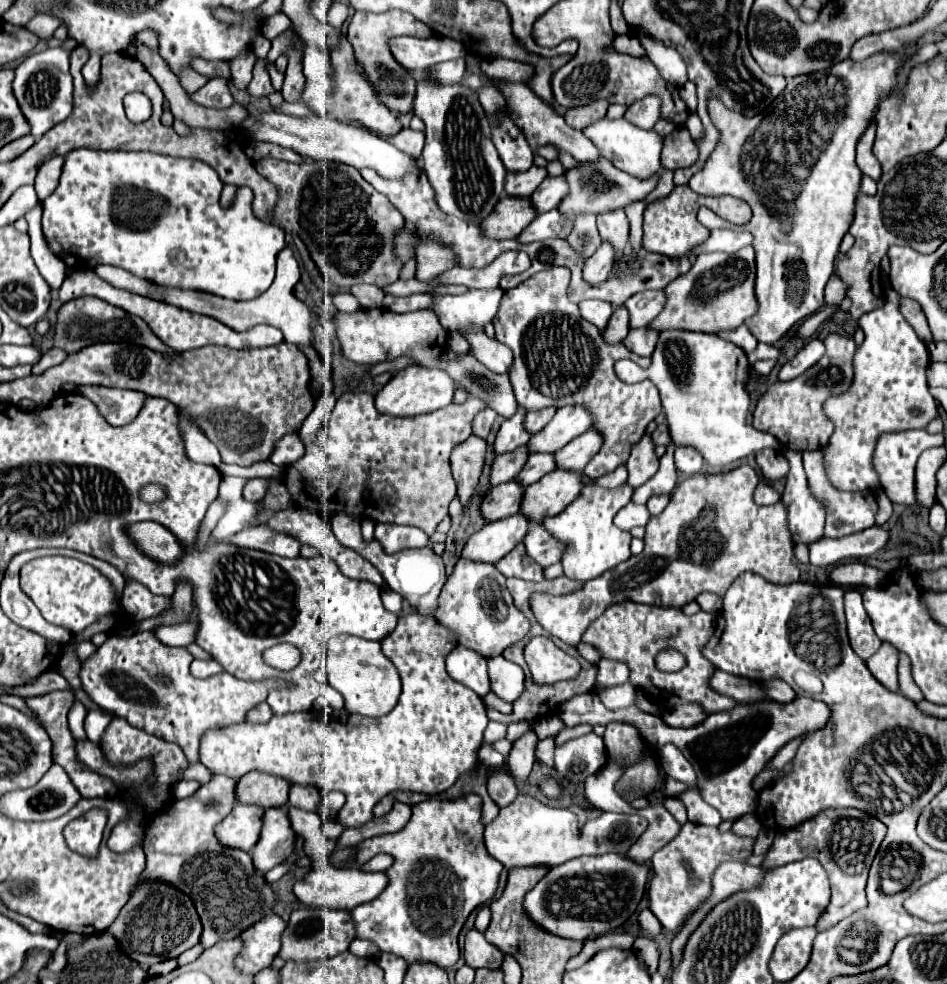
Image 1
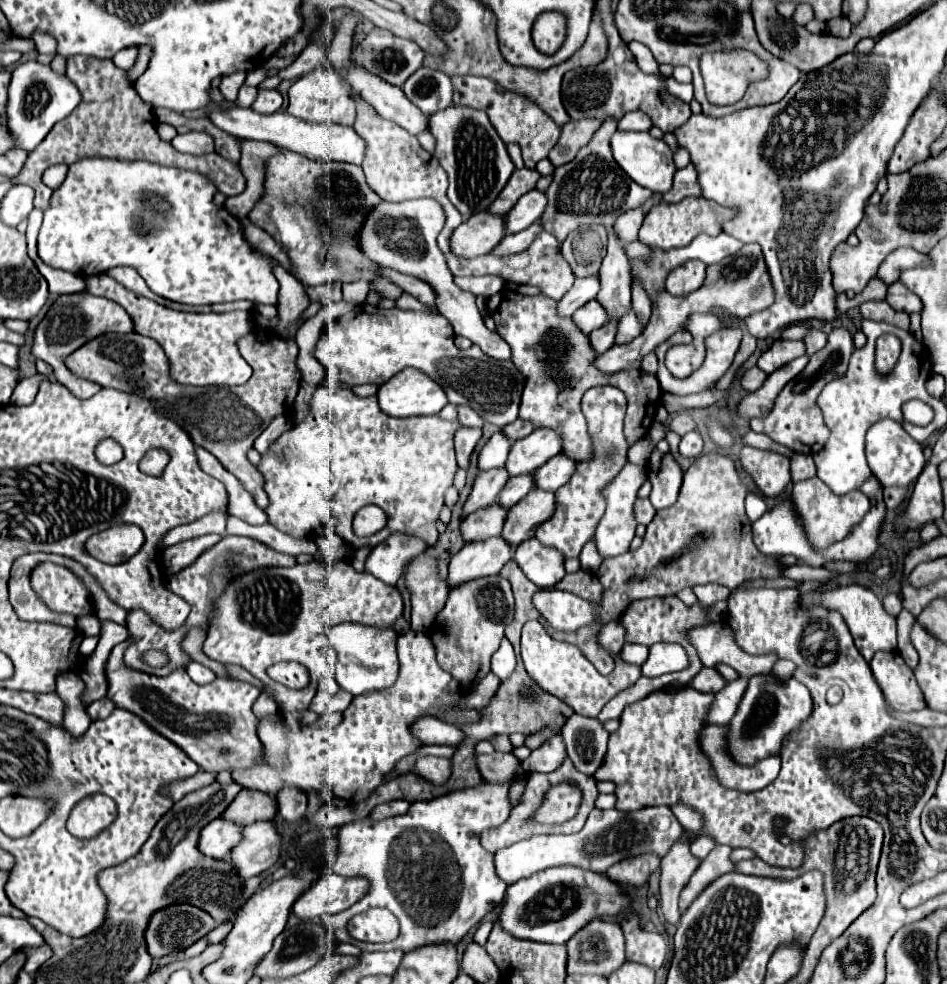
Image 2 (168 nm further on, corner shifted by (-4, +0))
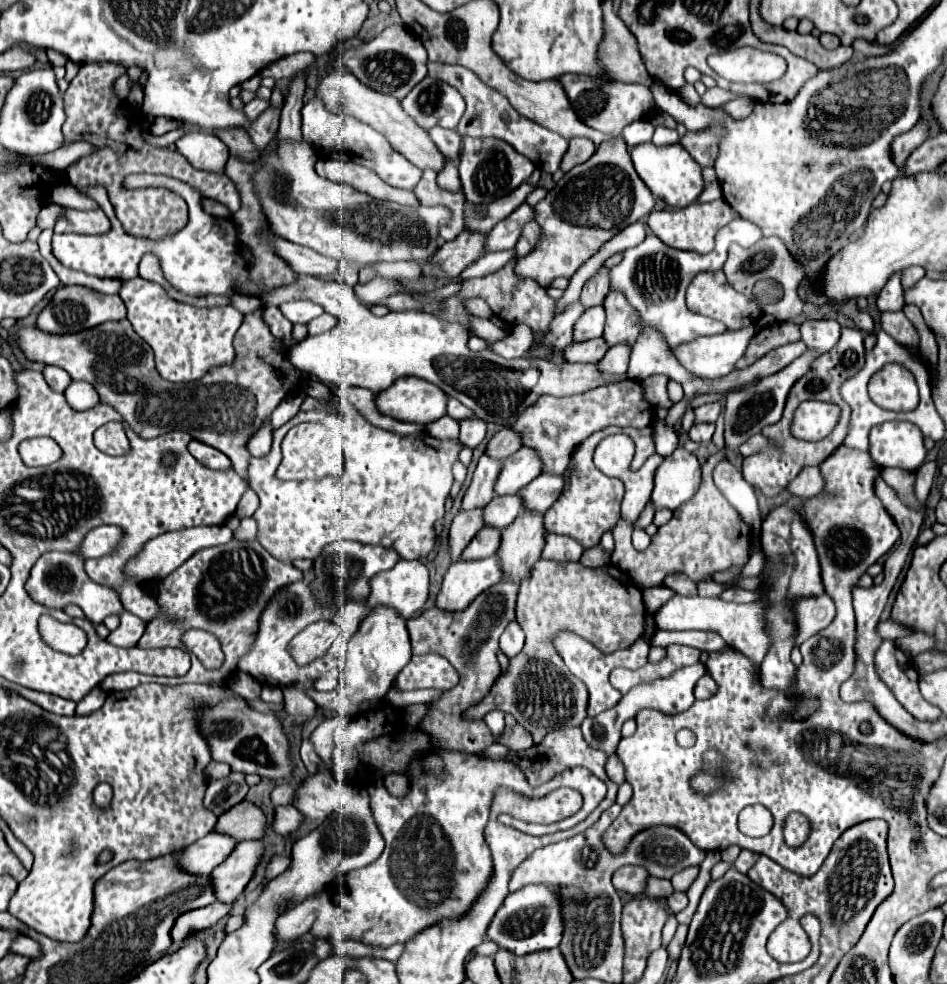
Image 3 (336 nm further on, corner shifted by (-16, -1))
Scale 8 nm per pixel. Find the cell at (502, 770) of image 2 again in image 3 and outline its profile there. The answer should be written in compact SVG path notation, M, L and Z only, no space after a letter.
M500 580L498 584L482 592L466 610L446 612L440 608L430 608L424 610L420 616L412 618L412 622L408 622L412 652L442 654L460 674L458 686L444 692L440 700L432 702L432 710L420 724L420 728L432 736L436 746L480 756L494 742L488 726L482 720L466 722L462 720L462 712L478 704L482 698L486 698L496 678L500 678L498 638L504 632L504 628L516 618L516 596L518 596L518 586L514 582Z

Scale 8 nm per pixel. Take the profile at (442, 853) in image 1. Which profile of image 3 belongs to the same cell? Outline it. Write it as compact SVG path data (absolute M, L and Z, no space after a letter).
M436 748L432 750L432 754L428 754L428 758L424 758L424 762L416 762L416 766L412 766L412 774L410 774L412 782L410 782L410 794L406 798L392 798L388 794L388 790L384 786L370 786L370 808L372 808L372 816L374 822L380 830L380 834L386 840L386 848L382 852L382 856L364 868L352 870L346 874L346 888L348 888L348 896L344 902L344 924L342 924L342 934L350 940L358 940L362 944L374 946L374 948L388 948L392 944L406 944L408 940L412 940L416 934L420 934L422 930L438 924L440 920L448 918L448 920L456 920L462 918L466 912L470 912L470 908L478 902L478 898L482 896L482 892L486 890L486 886L492 880L492 854L488 844L484 842L484 828L490 820L490 808L494 804L494 796L496 790L500 786L510 788L518 794L522 794L524 798L542 798L548 792L562 788L562 786L570 786L574 790L578 790L584 798L584 806L570 818L556 822L556 824L530 824L530 822L522 822L506 812L498 814L498 822L506 824L506 826L514 826L516 830L522 830L526 834L532 836L544 836L544 834L552 834L558 830L568 830L572 826L576 826L578 822L582 822L606 796L606 786L602 780L598 780L590 770L584 768L570 768L564 770L560 776L552 778L550 782L532 788L526 782L524 772L506 760L488 760L488 758L472 758L472 754L464 754L464 752L454 752L454 750L444 750L444 748Z

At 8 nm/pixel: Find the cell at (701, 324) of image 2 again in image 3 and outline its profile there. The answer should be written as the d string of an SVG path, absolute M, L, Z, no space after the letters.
M736 218L734 222L724 226L716 234L714 250L708 252L708 254L676 250L676 248L666 246L654 234L648 234L642 244L634 246L634 248L628 248L624 252L622 262L616 264L610 270L610 288L618 288L620 292L624 292L628 302L632 302L632 306L636 306L636 310L640 312L642 324L656 326L664 334L670 350L674 350L678 344L688 342L692 338L720 334L720 332L726 330L718 320L706 318L706 316L698 316L698 314L694 314L694 312L690 312L686 308L684 294L686 294L690 278L700 270L718 270L718 268L722 268L726 258L728 258L728 248L730 248L732 242L736 242L736 244L740 244L744 248L750 248L760 238L762 238L760 228L756 224L744 220L744 218Z

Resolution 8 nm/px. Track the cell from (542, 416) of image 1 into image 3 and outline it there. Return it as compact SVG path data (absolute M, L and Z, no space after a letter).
M502 428L490 442L488 442L488 448L486 452L492 454L492 456L498 456L498 458L508 458L510 454L514 454L516 450L520 450L524 444L522 444L522 438L516 430L512 428Z

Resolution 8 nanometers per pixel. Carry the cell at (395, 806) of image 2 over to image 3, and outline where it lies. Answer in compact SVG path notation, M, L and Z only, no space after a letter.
M392 774L392 776L386 776L384 778L384 786L386 790L394 796L394 798L404 798L408 794L408 780L400 774Z

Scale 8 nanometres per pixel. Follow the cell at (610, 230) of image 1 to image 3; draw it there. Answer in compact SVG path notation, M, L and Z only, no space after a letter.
M610 290L604 300L606 310L606 328L604 338L608 346L628 342L636 342L636 334L640 332L640 314L638 310L626 300L626 296L618 290Z

